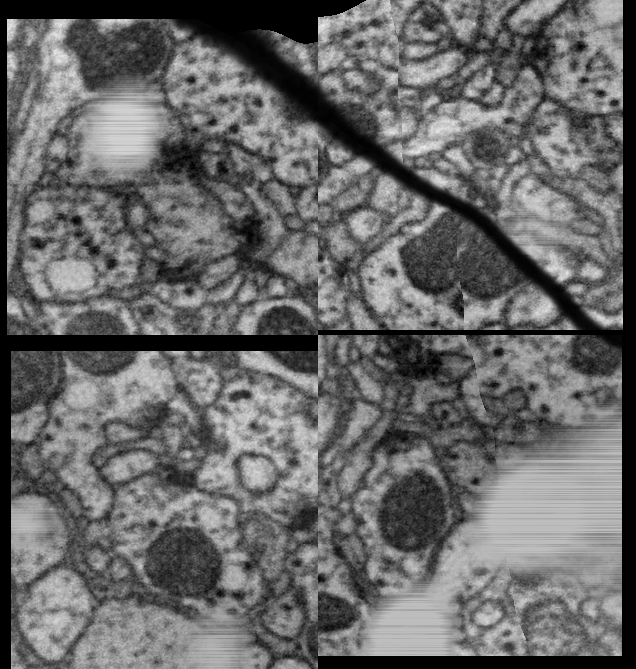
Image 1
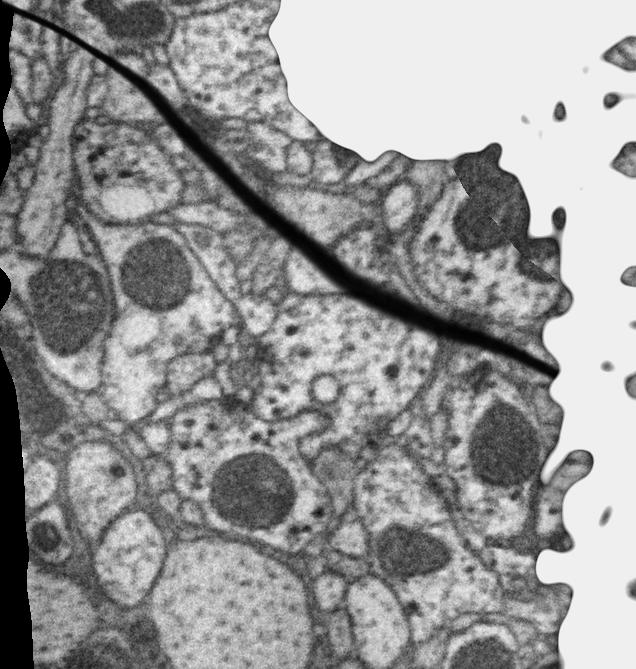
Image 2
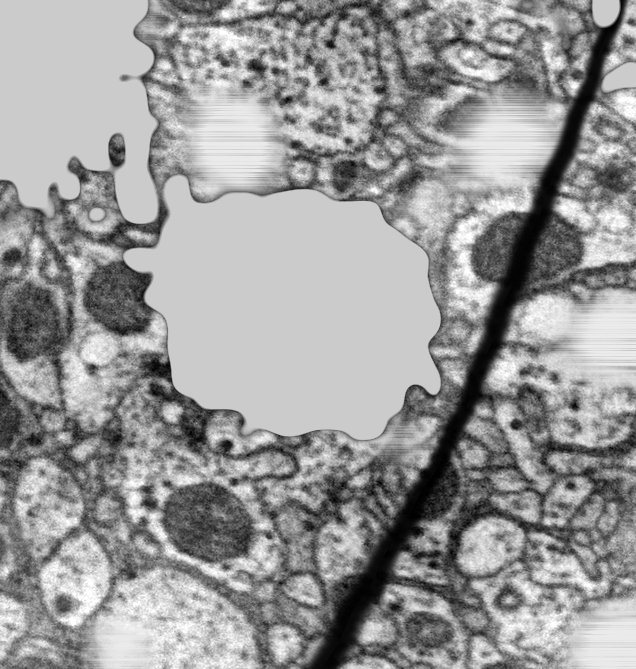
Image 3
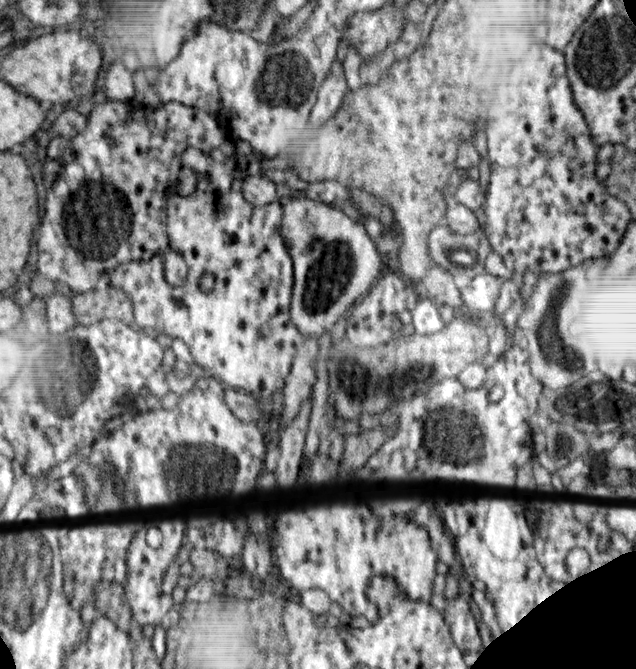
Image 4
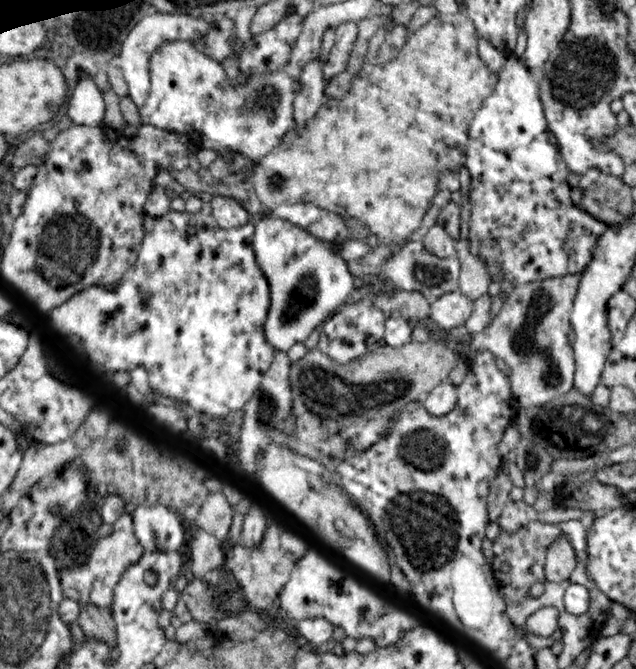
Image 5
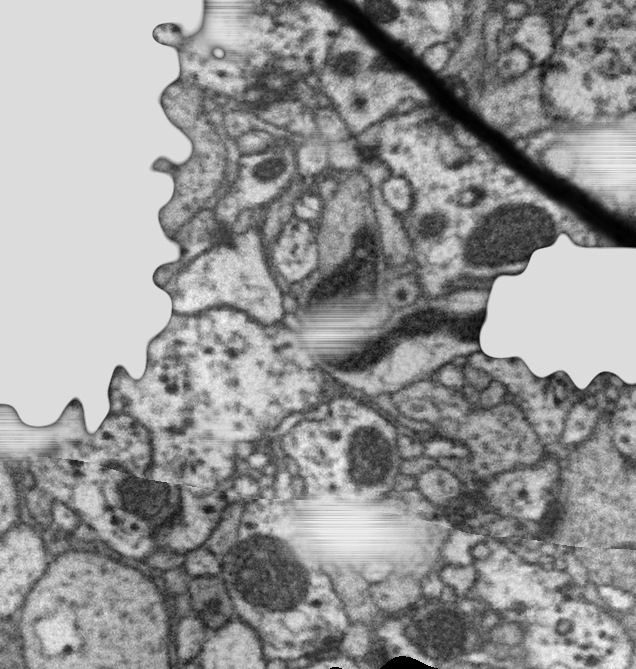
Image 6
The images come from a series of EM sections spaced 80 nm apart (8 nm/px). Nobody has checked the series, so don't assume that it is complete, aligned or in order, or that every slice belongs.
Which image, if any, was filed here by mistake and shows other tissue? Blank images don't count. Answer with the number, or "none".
none

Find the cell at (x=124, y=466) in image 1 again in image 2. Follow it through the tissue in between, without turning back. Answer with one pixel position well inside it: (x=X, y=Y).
(x=207, y=389)

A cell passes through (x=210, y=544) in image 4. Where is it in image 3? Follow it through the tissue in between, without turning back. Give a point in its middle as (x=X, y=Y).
(x=571, y=493)

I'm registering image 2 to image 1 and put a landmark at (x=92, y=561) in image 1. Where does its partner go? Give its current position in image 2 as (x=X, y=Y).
(x=164, y=497)

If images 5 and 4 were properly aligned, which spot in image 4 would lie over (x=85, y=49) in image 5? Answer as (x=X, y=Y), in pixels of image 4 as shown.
(x=111, y=20)

